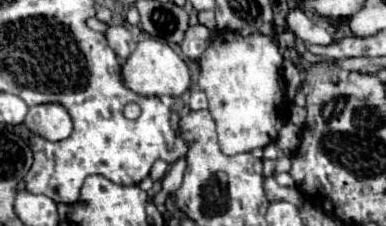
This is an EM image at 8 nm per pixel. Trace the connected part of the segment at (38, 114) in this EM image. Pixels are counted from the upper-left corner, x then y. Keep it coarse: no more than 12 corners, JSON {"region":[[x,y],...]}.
{"region":[[62,105],[30,107],[24,125],[48,141],[72,133]]}

